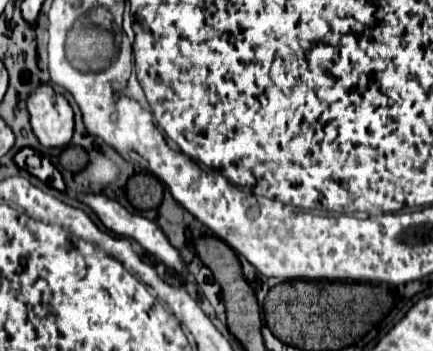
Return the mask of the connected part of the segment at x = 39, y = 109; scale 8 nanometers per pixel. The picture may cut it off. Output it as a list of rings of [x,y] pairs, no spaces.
[[[42,85],[28,99],[32,131],[44,147],[66,147],[72,139],[74,111],[52,87]]]

